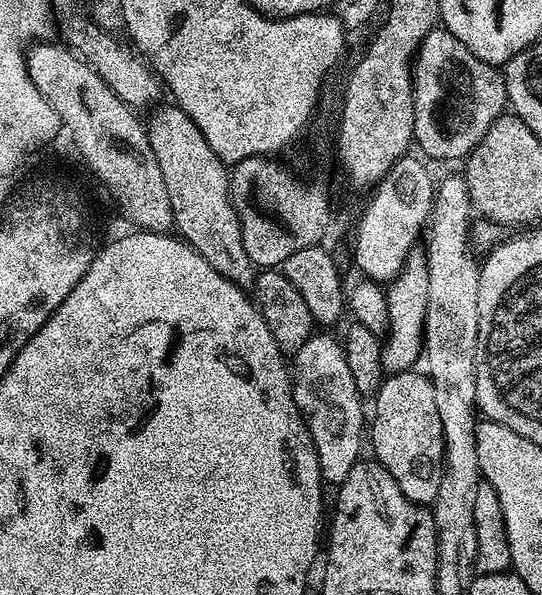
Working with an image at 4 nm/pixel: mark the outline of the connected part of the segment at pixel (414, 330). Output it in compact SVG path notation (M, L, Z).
M422 249L411 251L400 273L385 288L388 307L388 327L382 344L382 370L386 373L408 371L419 362L424 351L424 328L428 309L428 265L426 252Z

